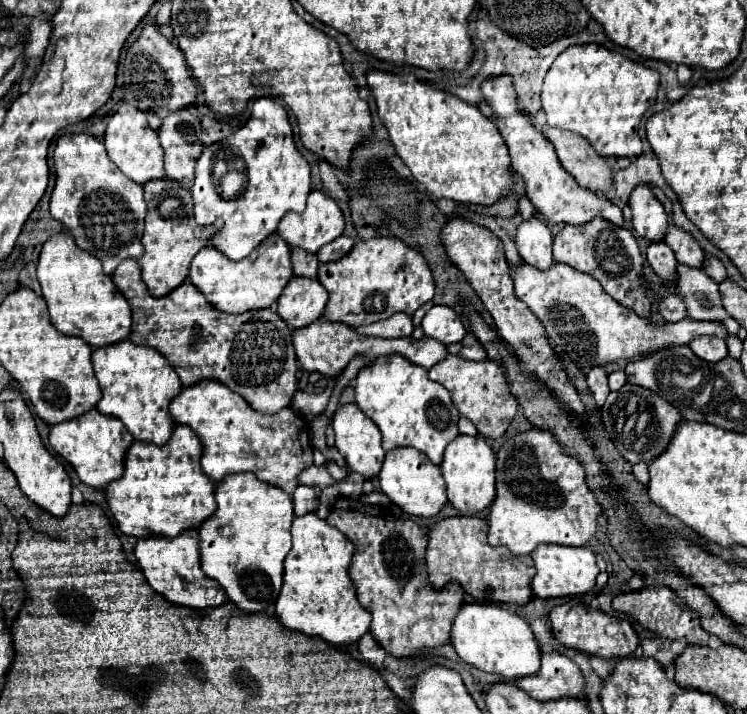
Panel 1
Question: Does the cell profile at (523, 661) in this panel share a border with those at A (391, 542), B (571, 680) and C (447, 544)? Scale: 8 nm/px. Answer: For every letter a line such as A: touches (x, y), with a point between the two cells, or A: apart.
A: touches (452, 621)
B: touches (534, 673)
C: touches (488, 603)

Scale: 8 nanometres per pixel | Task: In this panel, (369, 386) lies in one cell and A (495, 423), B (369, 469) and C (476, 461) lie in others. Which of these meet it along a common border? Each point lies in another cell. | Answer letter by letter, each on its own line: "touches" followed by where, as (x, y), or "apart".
A: touches (446, 390)
B: touches (374, 424)
C: touches (446, 447)

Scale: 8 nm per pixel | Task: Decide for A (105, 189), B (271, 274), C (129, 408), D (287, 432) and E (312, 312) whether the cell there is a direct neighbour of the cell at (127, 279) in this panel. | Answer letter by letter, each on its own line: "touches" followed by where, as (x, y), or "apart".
A: touches (123, 260)
B: touches (218, 308)
C: touches (160, 354)
D: touches (238, 394)
E: touches (282, 318)

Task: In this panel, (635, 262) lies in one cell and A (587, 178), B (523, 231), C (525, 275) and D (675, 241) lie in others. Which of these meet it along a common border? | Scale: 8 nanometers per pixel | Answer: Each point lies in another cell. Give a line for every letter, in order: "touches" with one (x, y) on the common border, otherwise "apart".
A: apart
B: touches (551, 249)
C: touches (602, 288)
D: apart

